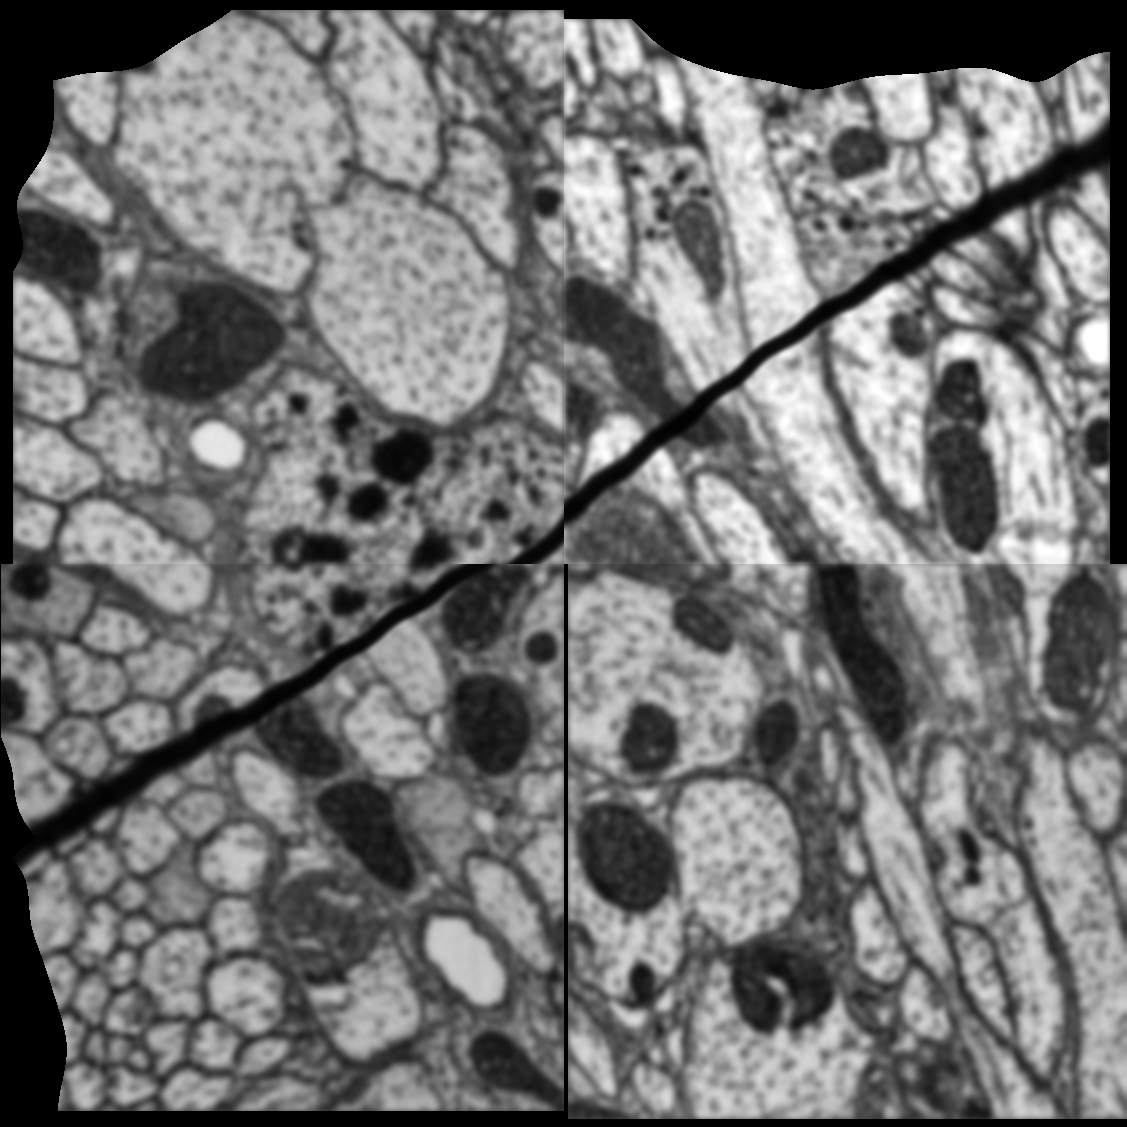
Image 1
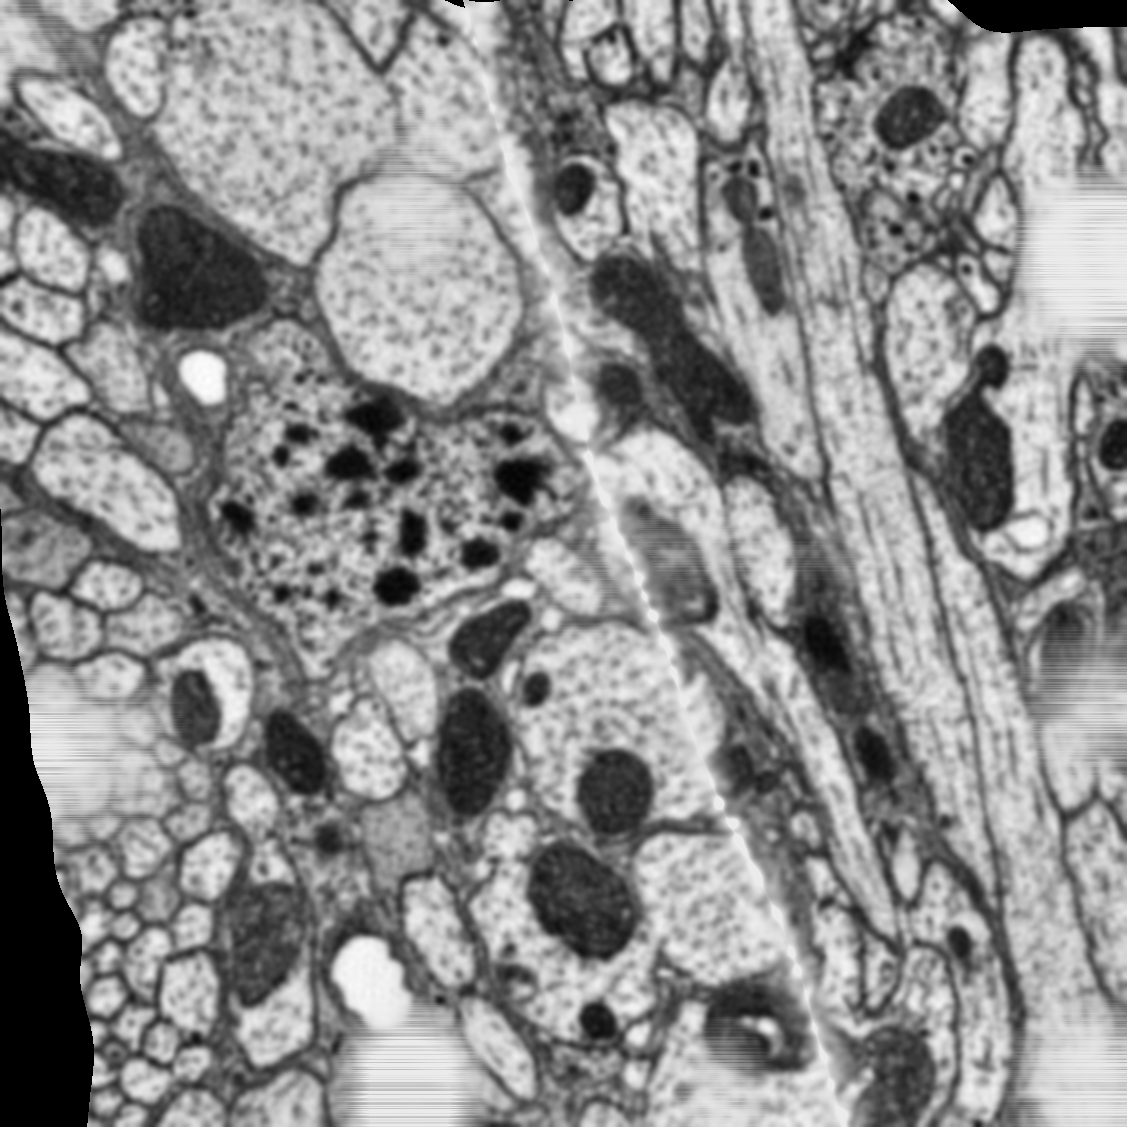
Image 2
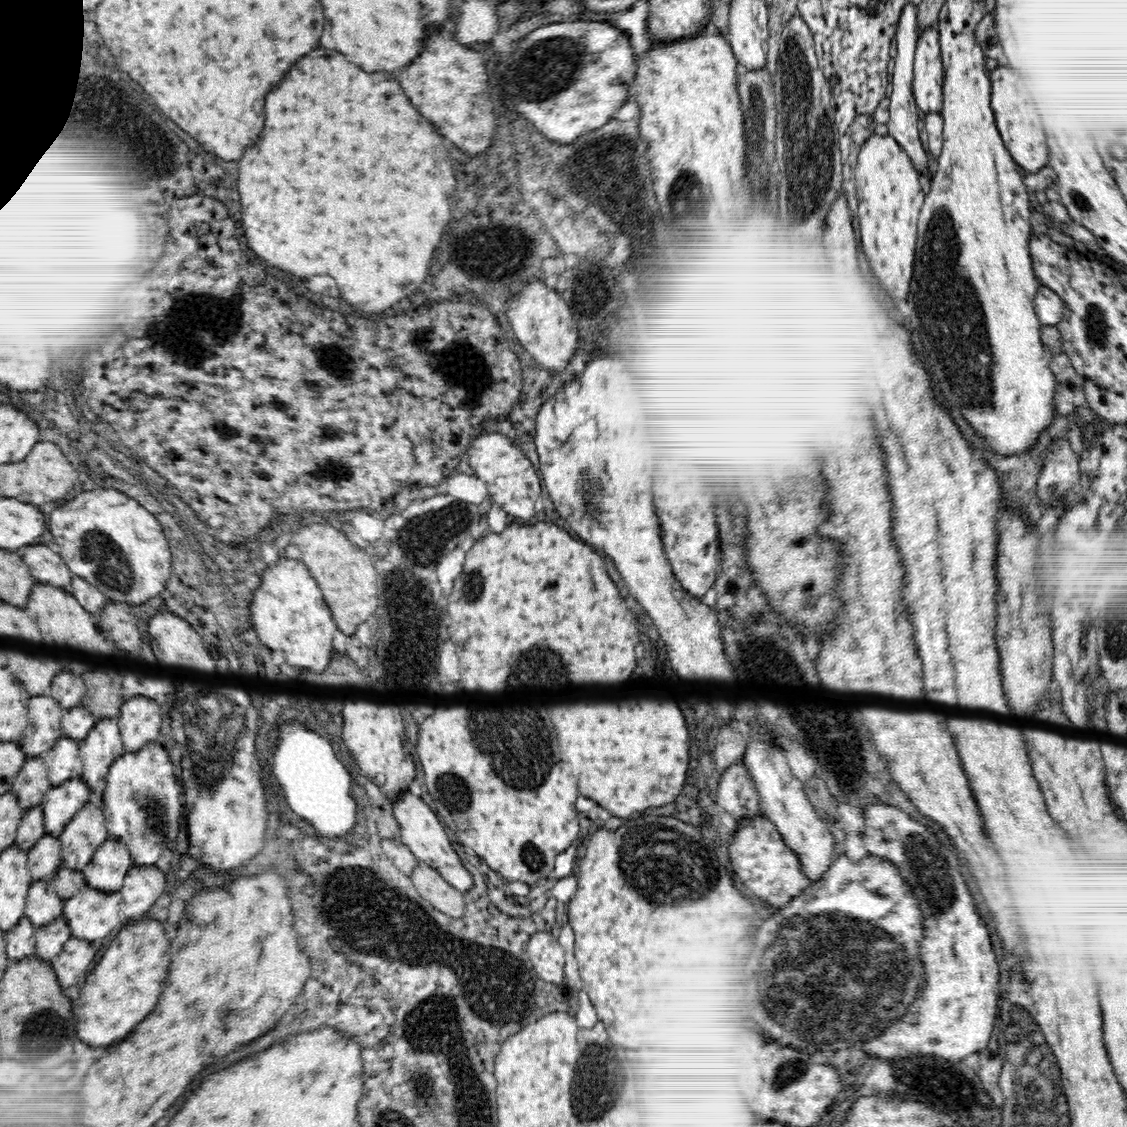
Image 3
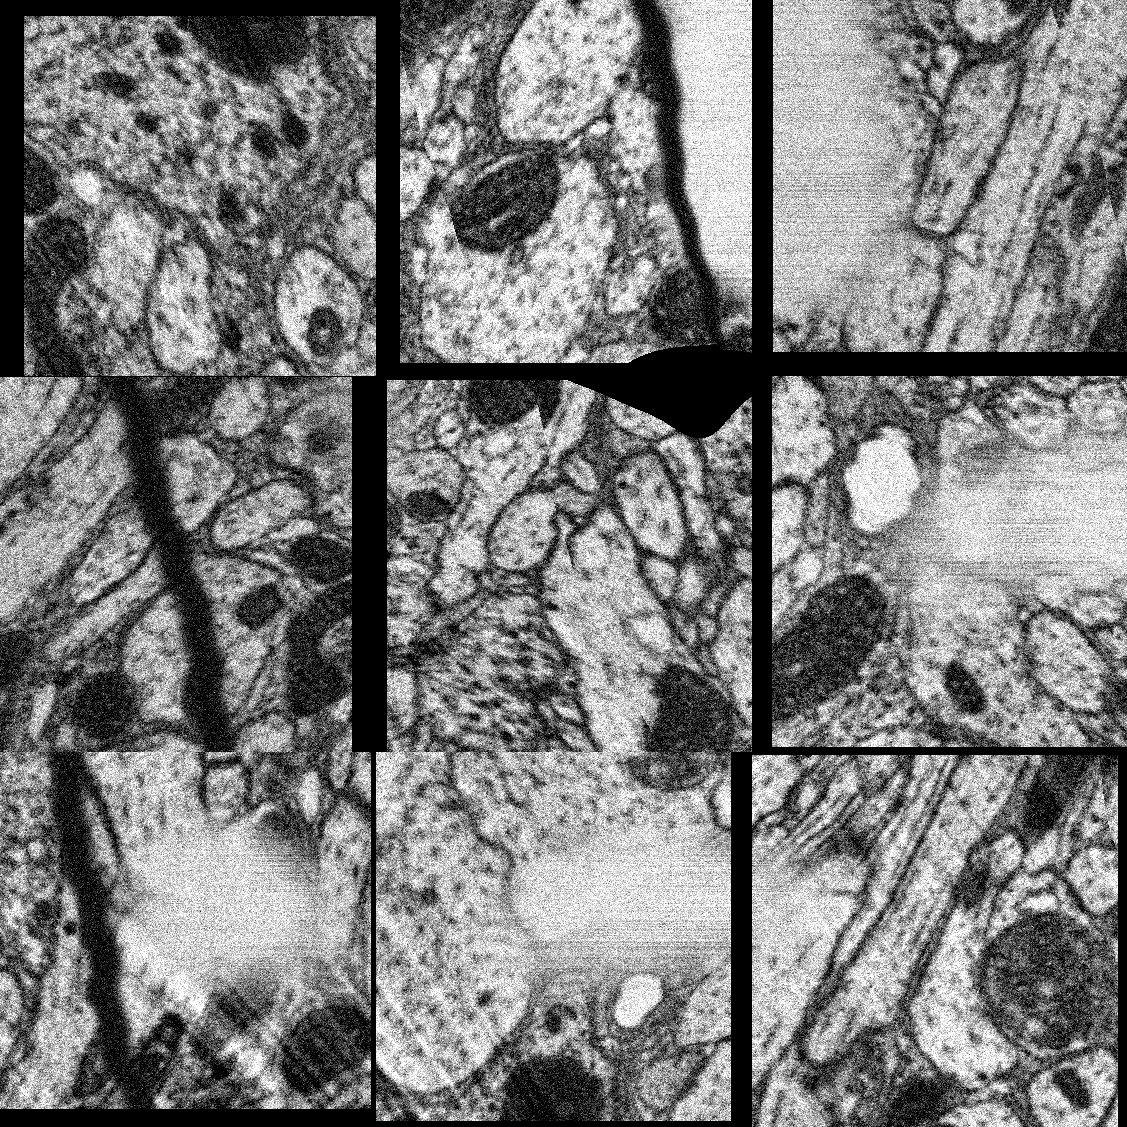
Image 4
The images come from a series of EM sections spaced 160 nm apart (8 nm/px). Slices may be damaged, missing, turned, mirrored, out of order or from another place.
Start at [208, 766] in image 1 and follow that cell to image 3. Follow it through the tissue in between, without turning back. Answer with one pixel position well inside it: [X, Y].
[120, 624]

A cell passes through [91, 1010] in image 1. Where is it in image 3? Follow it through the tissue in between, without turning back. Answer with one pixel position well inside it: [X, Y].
[32, 786]

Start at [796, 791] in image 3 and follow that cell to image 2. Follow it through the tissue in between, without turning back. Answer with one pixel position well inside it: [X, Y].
[881, 968]

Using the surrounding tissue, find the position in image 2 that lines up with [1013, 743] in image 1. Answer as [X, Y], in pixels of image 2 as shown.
[996, 754]

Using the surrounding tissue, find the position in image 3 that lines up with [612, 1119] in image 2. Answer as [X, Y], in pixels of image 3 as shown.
[549, 939]

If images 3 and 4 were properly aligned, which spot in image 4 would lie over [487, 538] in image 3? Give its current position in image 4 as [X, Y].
[261, 561]

